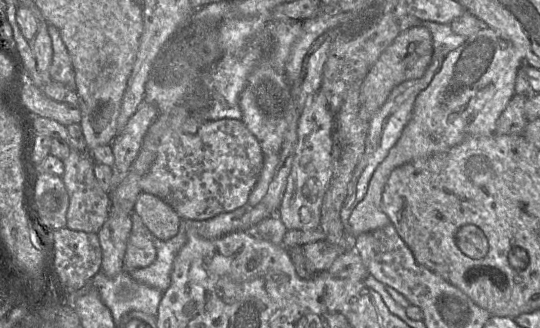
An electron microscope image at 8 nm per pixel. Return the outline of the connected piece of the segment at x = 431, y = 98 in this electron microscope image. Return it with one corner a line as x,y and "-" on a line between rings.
489,26
467,37
464,43
448,53
429,86
417,96
399,140
377,166
364,198
352,210
348,221
353,238
392,224
381,209
381,201
385,184
394,169
445,152
466,137
496,133
497,121
515,95
517,72
523,64
520,51

